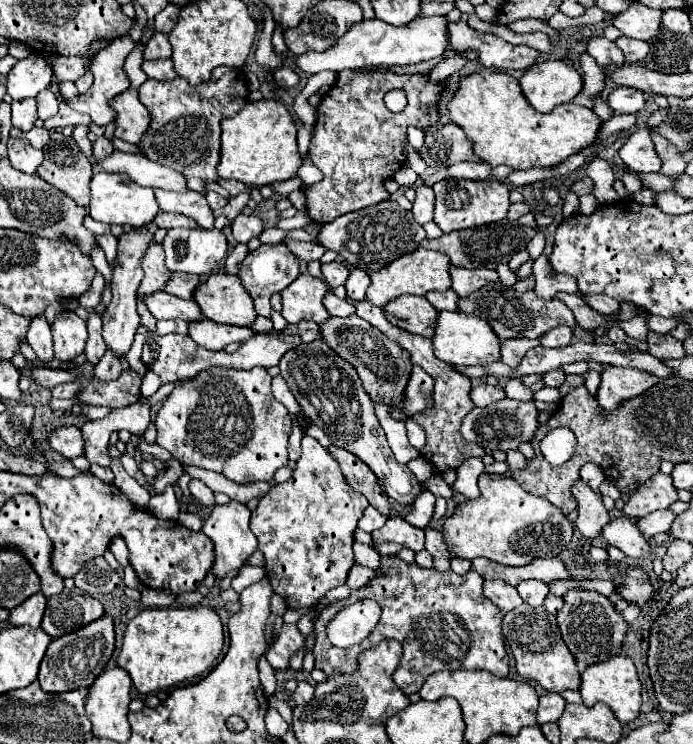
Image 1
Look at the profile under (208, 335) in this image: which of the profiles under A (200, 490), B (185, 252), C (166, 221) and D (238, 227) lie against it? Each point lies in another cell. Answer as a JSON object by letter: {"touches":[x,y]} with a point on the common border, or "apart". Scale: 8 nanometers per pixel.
{"A":"apart","B":"apart","C":"apart","D":"apart"}

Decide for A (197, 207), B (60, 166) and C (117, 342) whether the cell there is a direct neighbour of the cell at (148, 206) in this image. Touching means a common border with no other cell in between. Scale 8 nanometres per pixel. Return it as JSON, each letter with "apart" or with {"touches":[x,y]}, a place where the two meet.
{"A":{"touches":[156,200]},"B":{"touches":[90,188]},"C":{"touches":[142,226]}}

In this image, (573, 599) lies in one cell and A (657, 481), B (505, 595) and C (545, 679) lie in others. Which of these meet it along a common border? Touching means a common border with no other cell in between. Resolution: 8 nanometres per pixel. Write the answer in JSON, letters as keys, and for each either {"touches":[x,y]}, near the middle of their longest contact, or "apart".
{"A":"apart","B":"apart","C":{"touches":[566,644]}}

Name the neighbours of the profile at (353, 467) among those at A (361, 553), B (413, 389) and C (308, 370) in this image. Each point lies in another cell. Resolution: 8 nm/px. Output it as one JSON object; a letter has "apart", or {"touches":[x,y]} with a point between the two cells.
{"A":"apart","B":"apart","C":{"touches":[365,464]}}

